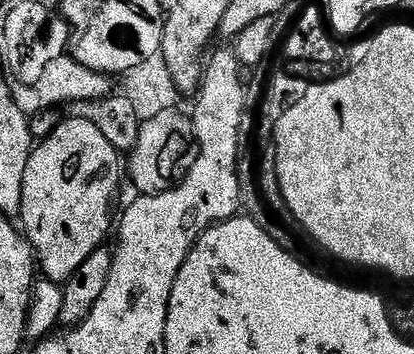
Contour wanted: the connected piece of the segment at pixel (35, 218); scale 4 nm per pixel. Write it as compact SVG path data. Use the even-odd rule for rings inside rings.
M92 118L85 120L62 119L57 129L49 137L40 141L29 154L27 170L23 174L23 194L19 209L19 224L23 235L33 248L33 255L39 265L39 272L46 281L64 282L91 258L96 248L106 243L109 223L114 223L113 199L117 196L117 187L123 180L123 160L103 138L99 126Z

